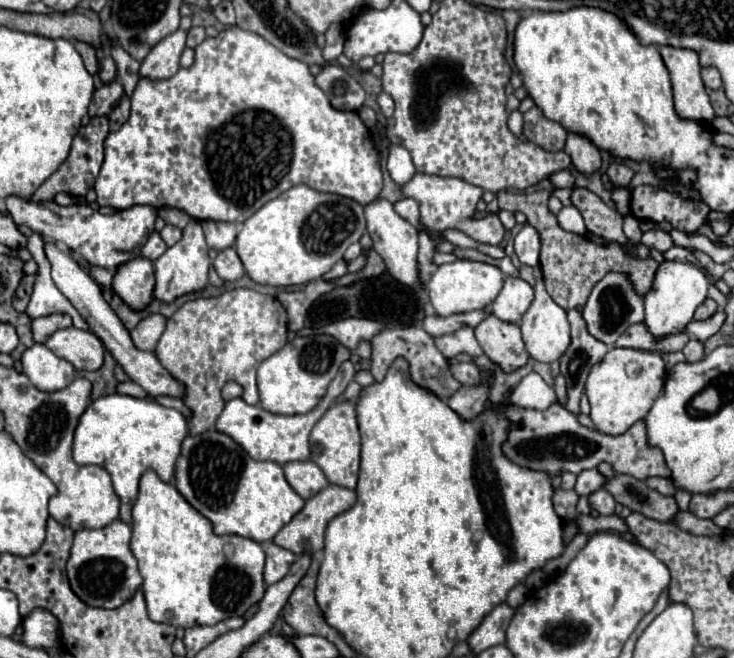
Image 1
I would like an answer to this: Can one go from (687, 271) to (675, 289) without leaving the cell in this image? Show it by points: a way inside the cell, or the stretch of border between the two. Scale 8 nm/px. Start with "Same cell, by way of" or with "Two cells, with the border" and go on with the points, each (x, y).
Same cell, by way of (681, 281)

